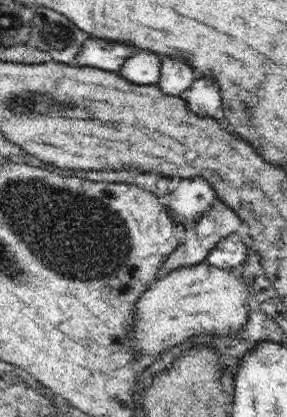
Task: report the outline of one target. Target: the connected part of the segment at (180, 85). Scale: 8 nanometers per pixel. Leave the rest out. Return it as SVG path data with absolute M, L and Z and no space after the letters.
M162 58L162 74L159 74L157 85L164 94L183 95L190 89L196 76L194 70L182 58Z

